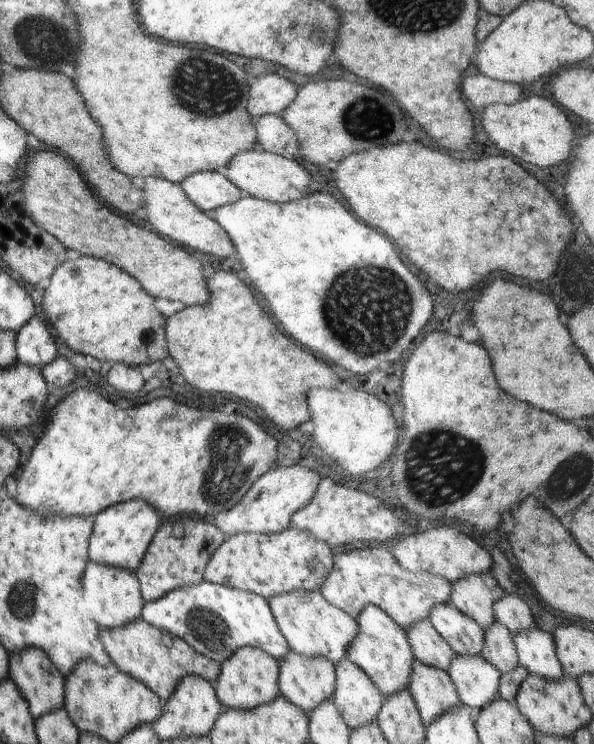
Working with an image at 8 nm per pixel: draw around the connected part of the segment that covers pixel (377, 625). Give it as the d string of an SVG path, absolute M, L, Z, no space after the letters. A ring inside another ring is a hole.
M370 604L362 610L355 622L358 624L359 632L348 648L345 658L372 680L384 698L407 689L416 661L407 640L406 630L402 629L376 605Z

